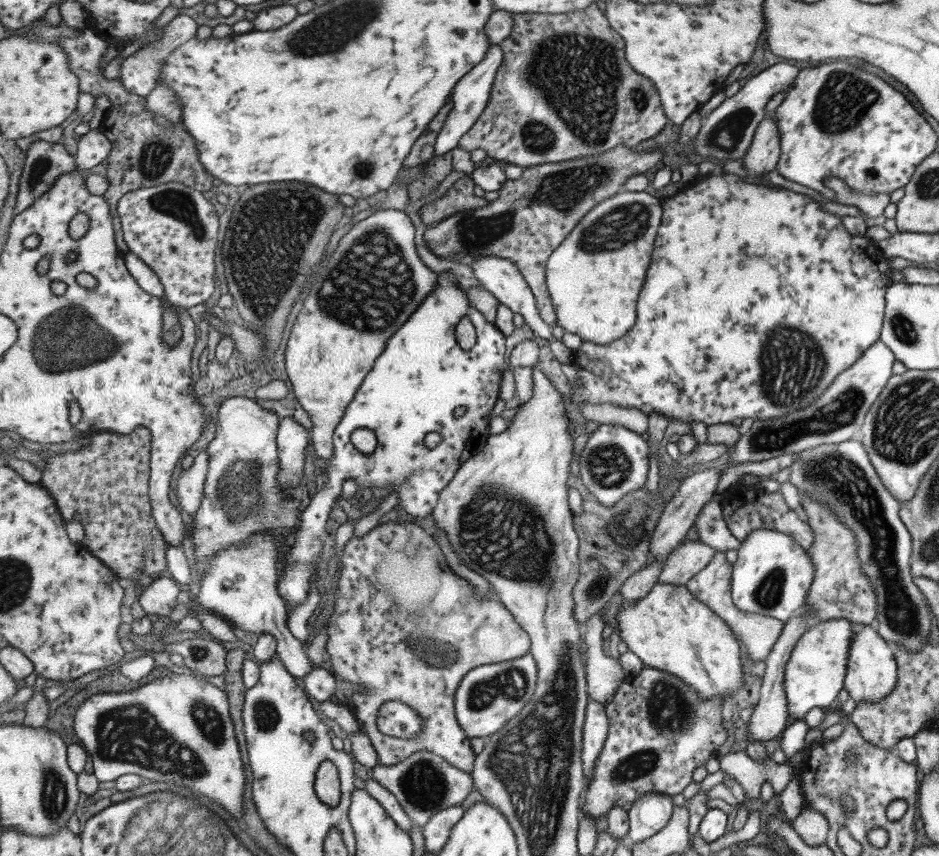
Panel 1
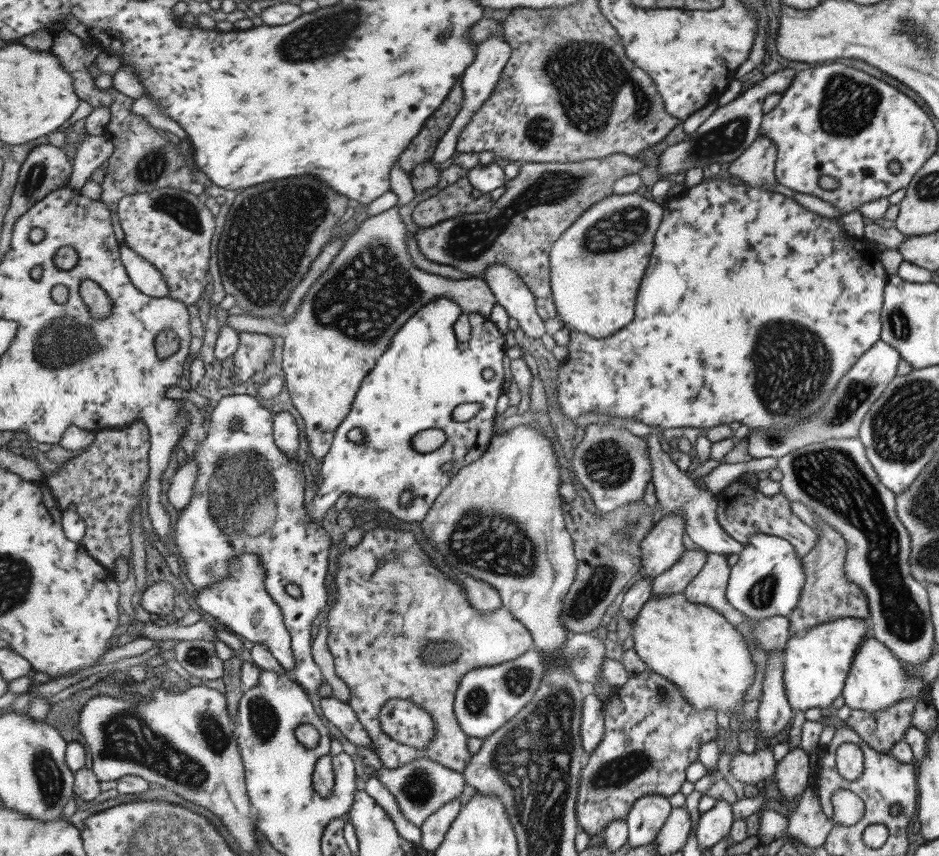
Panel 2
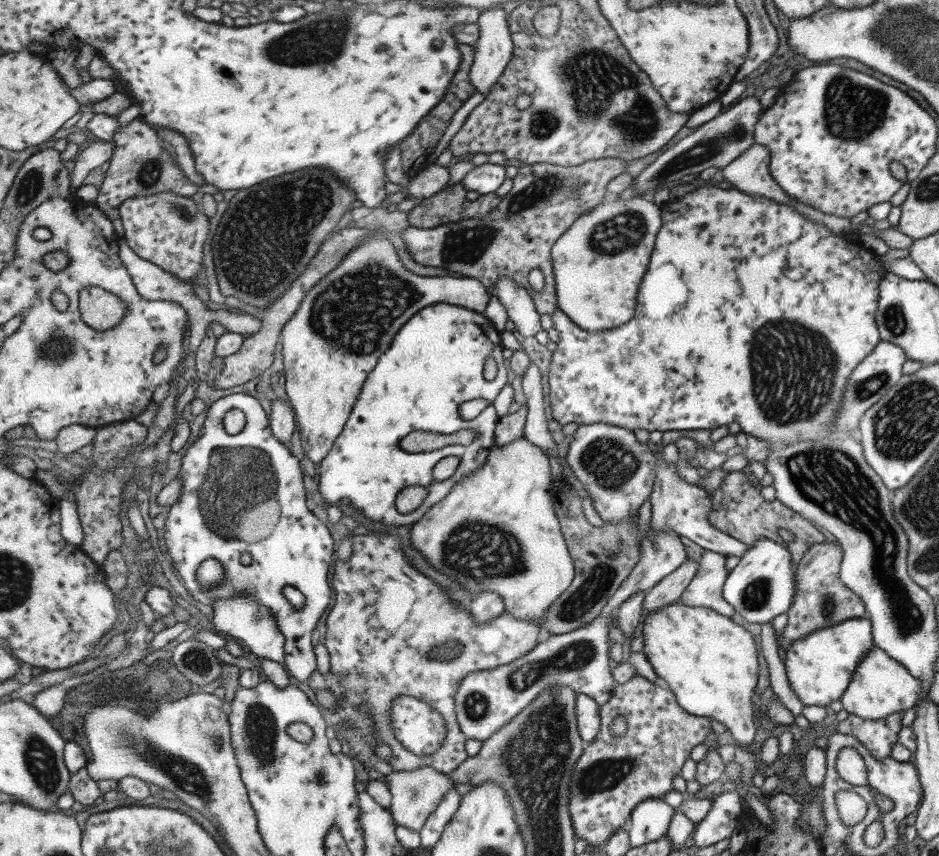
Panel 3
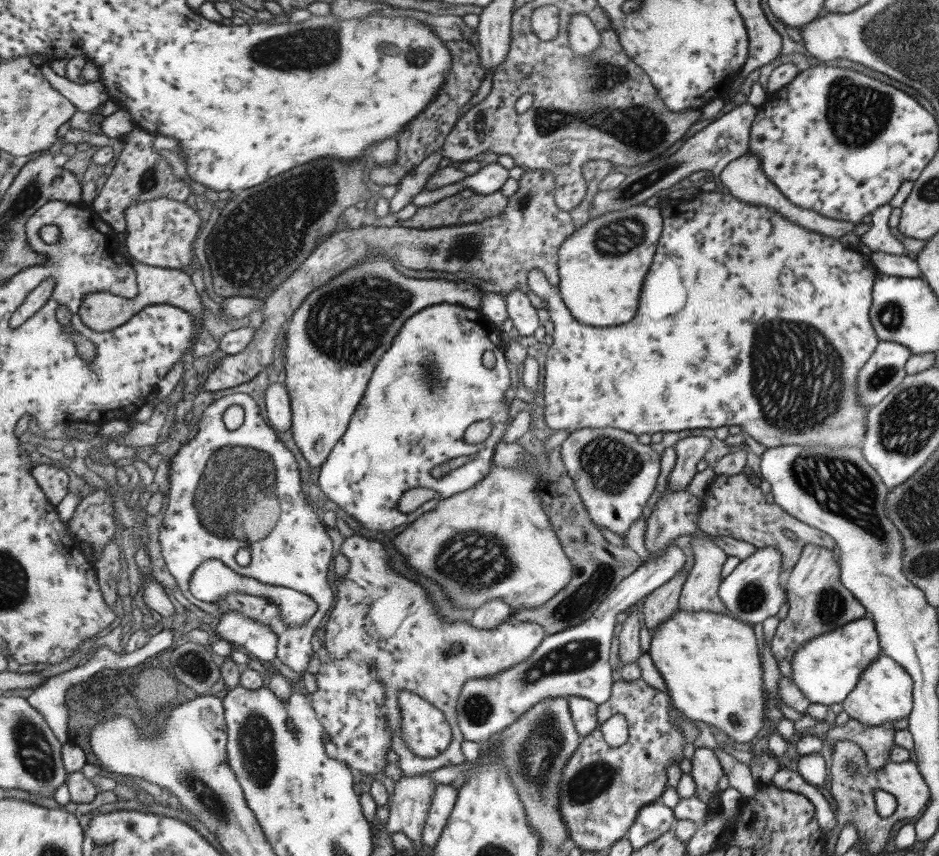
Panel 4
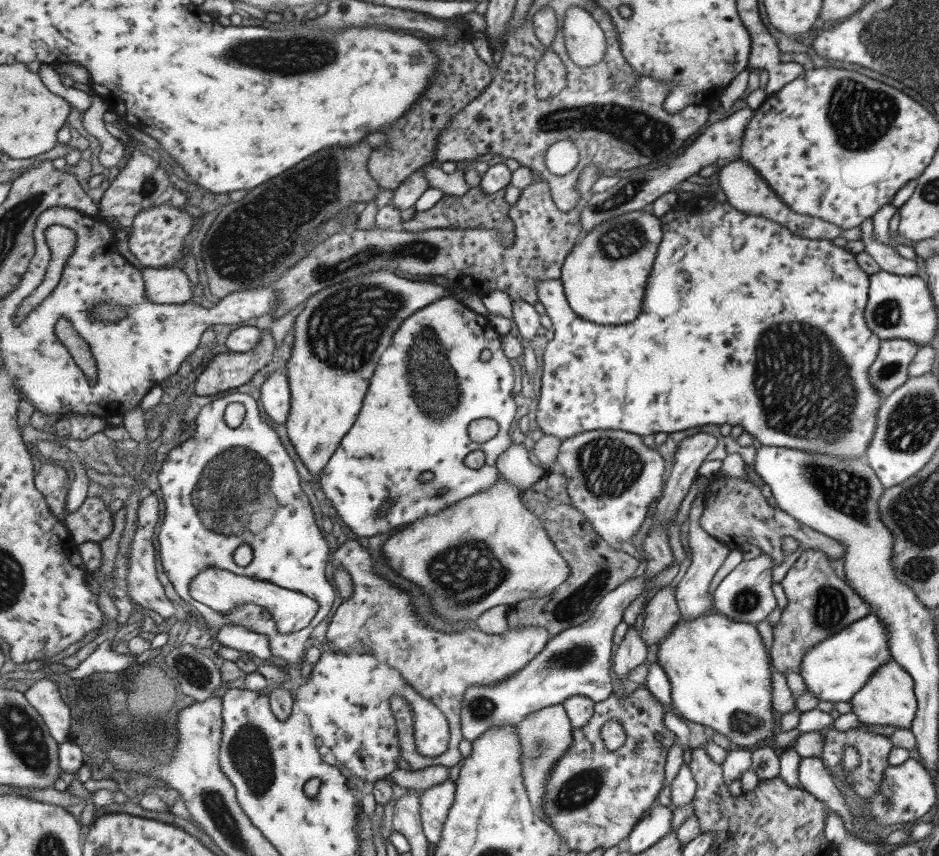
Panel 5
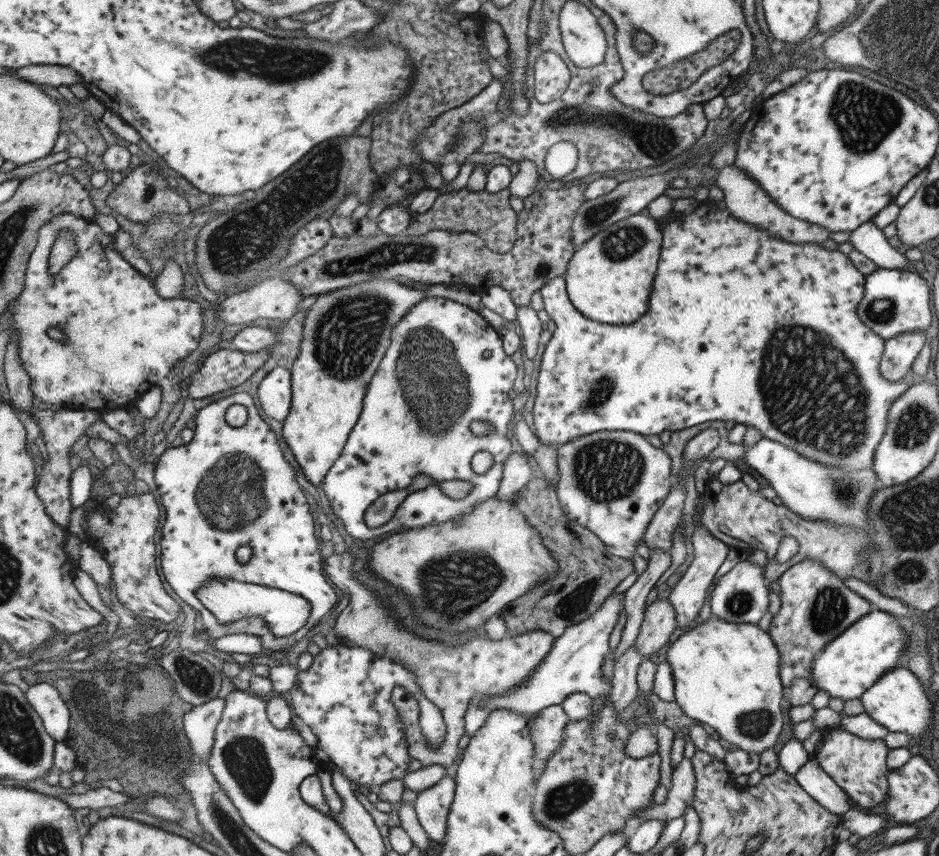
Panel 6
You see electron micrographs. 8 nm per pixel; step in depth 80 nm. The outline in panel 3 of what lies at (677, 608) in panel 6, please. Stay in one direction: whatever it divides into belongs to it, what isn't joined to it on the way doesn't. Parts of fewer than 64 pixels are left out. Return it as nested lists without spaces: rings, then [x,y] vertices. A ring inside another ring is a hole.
[[[703,549],[697,563],[697,570],[685,590],[680,594],[678,602],[685,606],[703,607],[714,610],[717,614],[729,617],[734,613],[733,607],[722,597],[722,584],[728,571],[725,569],[726,555]]]

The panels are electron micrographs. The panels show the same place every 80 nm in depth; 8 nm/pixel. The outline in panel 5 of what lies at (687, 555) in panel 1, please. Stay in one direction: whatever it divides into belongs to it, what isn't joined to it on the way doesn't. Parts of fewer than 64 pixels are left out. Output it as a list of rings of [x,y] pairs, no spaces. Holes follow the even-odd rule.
[[[663,587],[645,601],[643,622],[639,633],[642,642],[648,646],[656,644],[680,620],[680,614],[674,599],[674,587]]]

